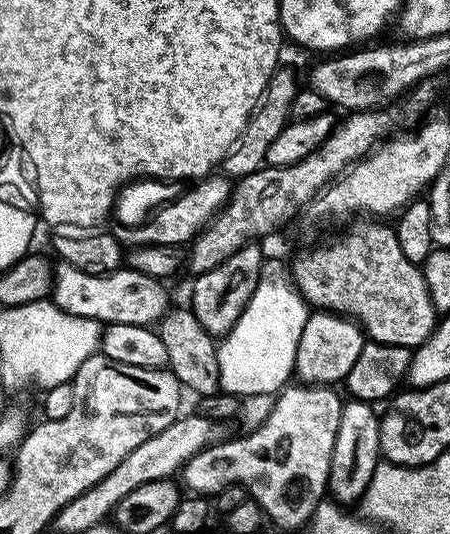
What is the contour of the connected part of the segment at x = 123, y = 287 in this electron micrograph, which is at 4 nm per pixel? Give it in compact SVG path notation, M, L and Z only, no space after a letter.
M61 260L55 266L51 300L63 308L63 312L94 318L102 324L114 322L147 326L156 323L170 309L171 301L165 286L162 279L152 278L138 270L122 268L112 270L110 274L88 274L72 261Z

